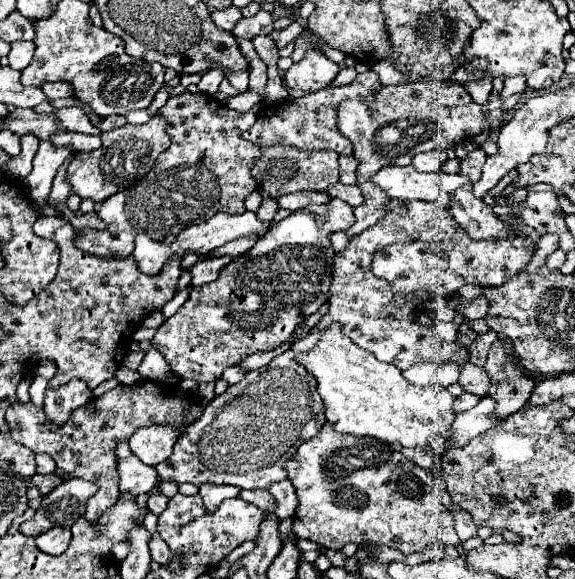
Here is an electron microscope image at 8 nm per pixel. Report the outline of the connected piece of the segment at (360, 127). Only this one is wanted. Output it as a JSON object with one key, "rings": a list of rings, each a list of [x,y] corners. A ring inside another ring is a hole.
{"rings":[[[430,82],[384,86],[384,88],[380,88],[374,104],[362,104],[360,100],[344,100],[338,110],[338,128],[354,146],[354,156],[360,162],[358,172],[356,172],[358,188],[362,190],[362,196],[364,196],[364,202],[354,208],[356,222],[352,228],[346,230],[349,237],[356,236],[358,232],[376,224],[386,212],[384,204],[390,198],[380,188],[376,188],[374,182],[370,180],[370,176],[374,176],[374,172],[378,172],[380,168],[384,168],[388,164],[410,164],[414,154],[428,152],[434,148],[448,150],[454,144],[458,144],[460,140],[478,136],[488,130],[486,114],[482,110],[482,106],[476,104],[470,98],[470,94],[466,92],[466,88],[458,82],[452,84],[450,88],[438,88],[438,84],[430,84]],[[404,122],[408,122],[408,130],[400,128],[402,138],[398,144],[392,144],[392,146],[376,144],[374,134],[380,128],[384,128],[388,124],[402,126]],[[386,150],[388,150],[388,154],[396,154],[396,158],[386,156]]]}

